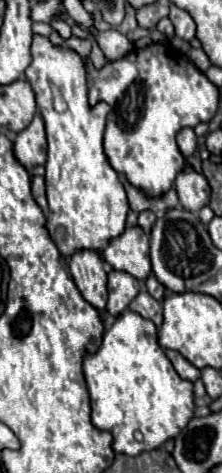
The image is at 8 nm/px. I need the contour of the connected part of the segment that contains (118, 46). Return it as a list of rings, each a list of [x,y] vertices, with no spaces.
[[[110,29],[110,31],[104,31],[104,33],[96,31],[94,39],[98,41],[98,45],[104,51],[104,55],[106,55],[108,61],[116,61],[116,59],[124,57],[132,49],[128,37],[122,35],[122,33],[118,33],[116,29]]]

